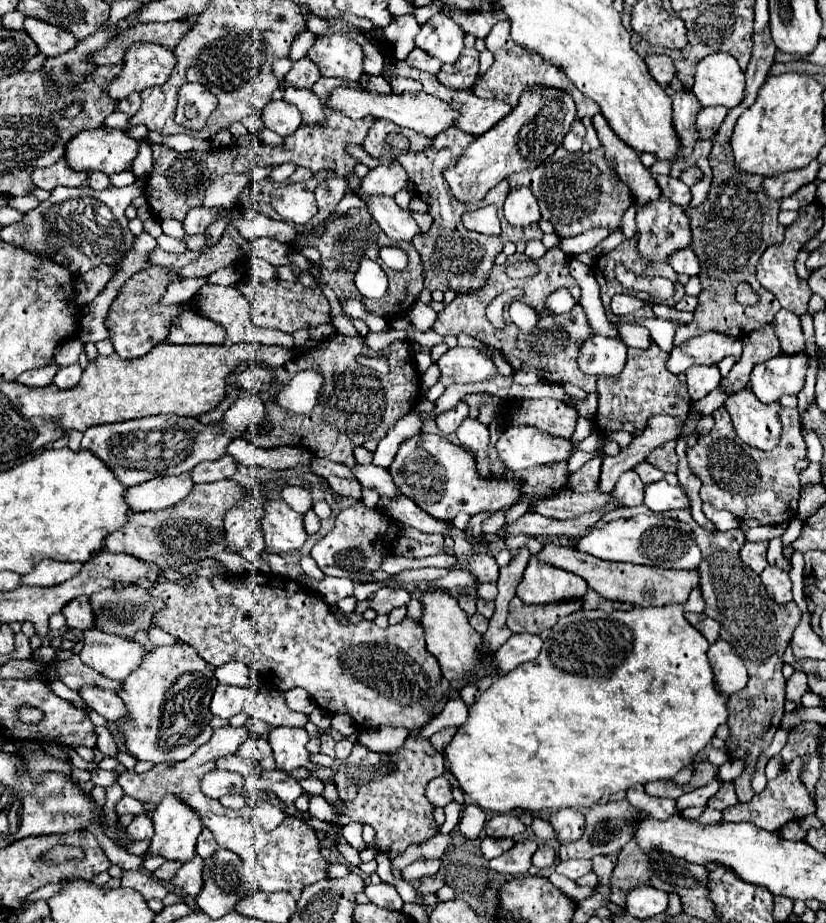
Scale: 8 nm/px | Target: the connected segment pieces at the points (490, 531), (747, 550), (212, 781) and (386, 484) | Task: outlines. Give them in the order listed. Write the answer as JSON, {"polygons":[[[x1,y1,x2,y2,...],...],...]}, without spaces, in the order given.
{"polygons":[[[499,511,499,513,493,513,493,515,489,515,489,517,483,521,483,525,481,525,481,531,483,531,483,535,485,535,488,543,490,543,490,539,494,539,497,536,497,531,499,531,503,525,505,525,503,511]],[[745,541,741,547,739,557,747,567,751,567,755,573,761,573,767,567,767,541]],[[213,769,203,775,201,791,211,799,221,799,225,795,235,795,243,791,243,777,233,771]],[[357,463,351,473,365,489,375,489,379,495,399,495,399,491,393,487,393,481,389,479,389,471,383,467,377,467,373,463,361,465]]]}

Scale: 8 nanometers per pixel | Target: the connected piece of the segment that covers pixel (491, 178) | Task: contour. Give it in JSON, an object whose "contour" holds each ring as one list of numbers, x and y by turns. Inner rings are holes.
{"contour":[[551,87,525,89,519,97,519,105,487,133,475,137,473,143,469,143,469,147,459,155,459,161,443,171,443,177,461,203,477,203,491,187,511,173,533,169,537,163,543,163,543,159,553,155,563,137,569,133,575,117,575,103,569,93]]}

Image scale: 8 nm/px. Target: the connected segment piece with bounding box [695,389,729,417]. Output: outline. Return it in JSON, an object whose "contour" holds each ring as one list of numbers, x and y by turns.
{"contour":[[715,389,715,391,709,393,705,399,697,401,697,403,695,403,695,409,697,409,699,417,703,417,703,415,711,415,717,407,721,407,721,405,725,403,727,397,729,397,727,393,723,393,721,389]]}

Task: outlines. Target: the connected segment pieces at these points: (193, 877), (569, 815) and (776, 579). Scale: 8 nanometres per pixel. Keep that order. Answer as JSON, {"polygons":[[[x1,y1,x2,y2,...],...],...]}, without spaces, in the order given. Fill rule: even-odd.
{"polygons":[[[195,855,189,863,181,865,181,869,177,871,177,875,171,879,171,885,179,887,189,897,197,897,199,891,201,891,201,887,203,887,201,869,203,869,203,859,199,855]],[[559,809,549,815,549,823,553,825,559,843,573,843,583,835,585,817,579,809]],[[767,567,763,573,761,573,761,583,765,585,769,597,779,603,779,605,785,605,791,601,791,579,789,579,789,573,777,569,777,567]]]}

